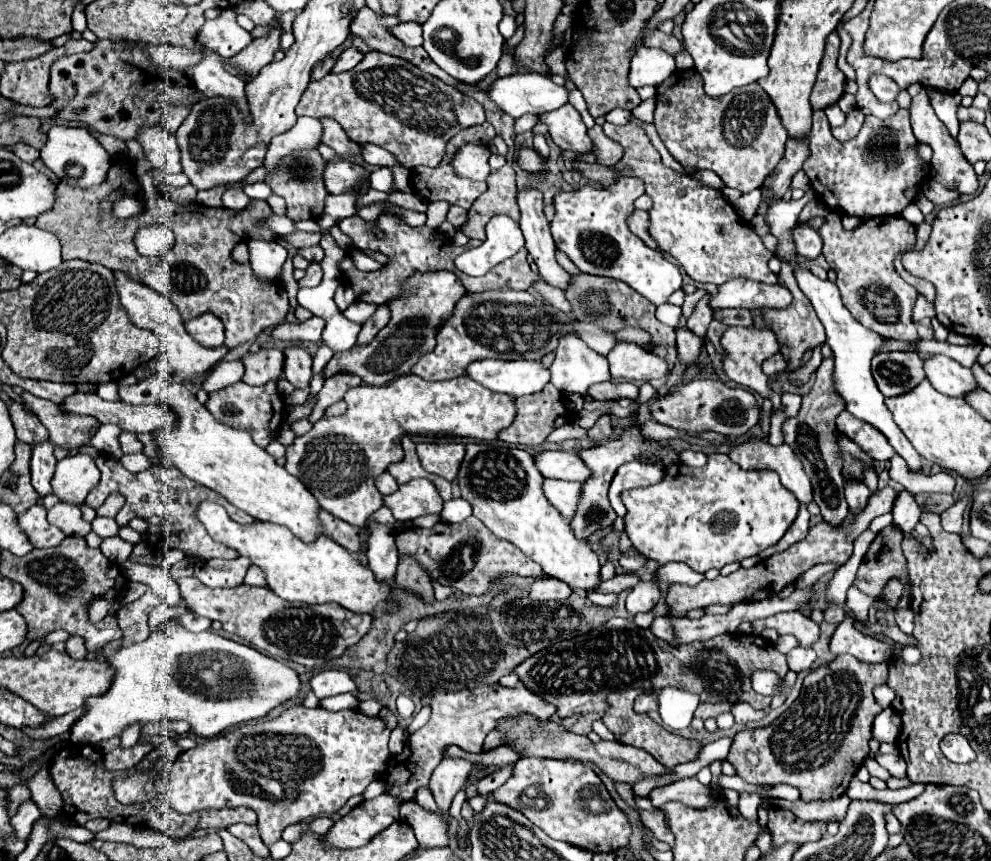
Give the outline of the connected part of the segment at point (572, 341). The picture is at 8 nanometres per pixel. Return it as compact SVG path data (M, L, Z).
M575 330L561 334L549 372L555 388L565 394L585 394L591 384L611 378L607 358L591 350Z

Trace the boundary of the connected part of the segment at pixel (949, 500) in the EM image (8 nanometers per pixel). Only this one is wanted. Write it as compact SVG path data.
M917 494L917 502L925 512L935 512L935 514L941 514L955 504L951 494Z

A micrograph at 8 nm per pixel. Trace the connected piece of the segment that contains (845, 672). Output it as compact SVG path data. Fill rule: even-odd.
M851 658L847 666L835 666L835 660L809 672L803 682L799 698L783 712L773 724L757 730L737 732L729 750L727 760L733 764L737 776L749 784L791 784L799 788L801 798L809 800L831 800L845 794L849 780L861 768L863 760L869 756L869 738L873 718L881 712L875 702L873 688L887 684L887 664L863 664Z

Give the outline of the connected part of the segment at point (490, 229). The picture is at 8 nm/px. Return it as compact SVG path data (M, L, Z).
M493 216L485 232L487 238L479 248L467 250L455 258L455 266L469 276L483 276L495 264L507 260L525 246L519 224L509 216Z

